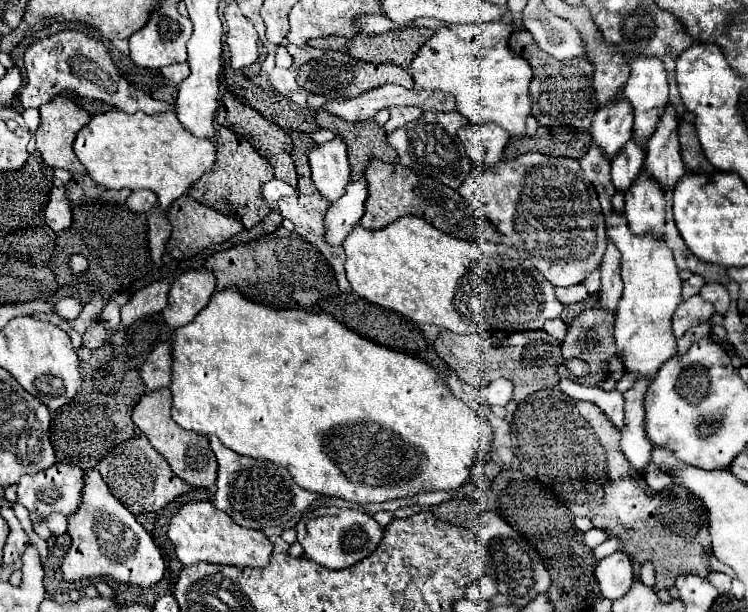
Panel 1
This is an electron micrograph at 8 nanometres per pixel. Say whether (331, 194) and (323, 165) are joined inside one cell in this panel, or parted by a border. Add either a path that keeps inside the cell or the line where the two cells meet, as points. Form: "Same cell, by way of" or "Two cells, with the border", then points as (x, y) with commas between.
Same cell, by way of (335, 176)

